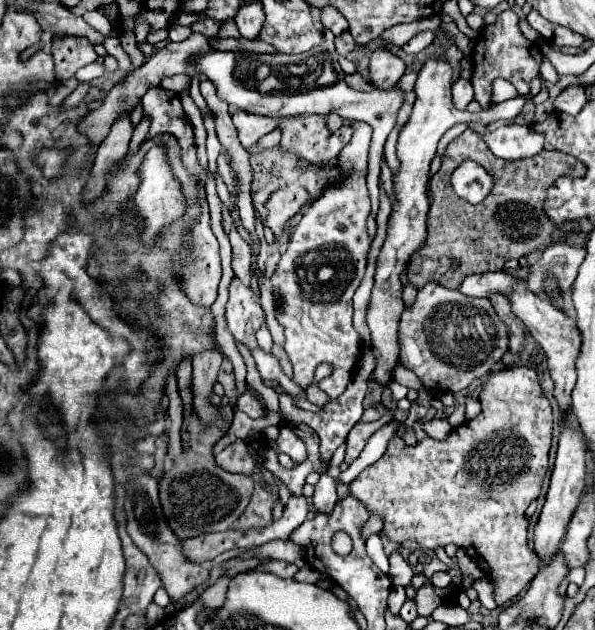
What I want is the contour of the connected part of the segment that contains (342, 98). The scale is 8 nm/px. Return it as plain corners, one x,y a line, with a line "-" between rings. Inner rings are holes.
325,30
325,42
311,48
305,54
281,54
281,52
273,52
273,54
253,54
253,52
209,52
205,54
201,60
195,62
195,70
201,70
203,74
207,74
207,78
215,84
217,94
231,106
245,110
249,114
263,114
263,116
297,116
297,114
321,114
327,116
329,112
339,114
341,118
351,118
351,120
361,120
367,122
373,128
373,138
371,138
371,152
369,152
369,174
367,174
367,186
369,186
369,194
371,194
371,218
369,218
369,234
371,240
375,236
375,214
379,210
379,188
377,188
377,180
379,180
379,172
381,172
381,160
383,160
383,144
389,136
389,132
395,128
397,124
397,112
405,100
405,92
399,86
393,86
389,90
373,90
373,92
359,92
353,90
345,84
345,74
339,66
339,54
333,46
333,34
329,30
-
267,80
273,80
275,84
269,84

